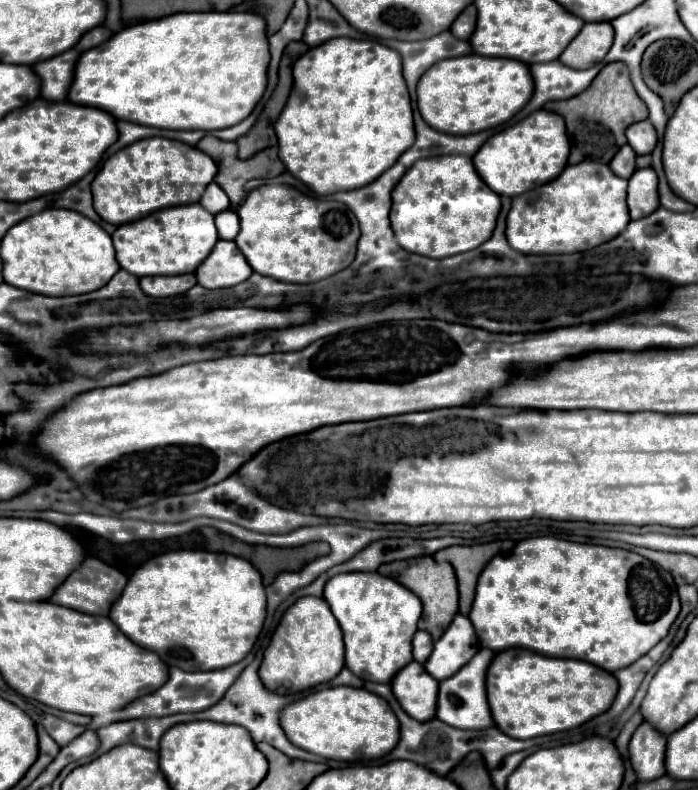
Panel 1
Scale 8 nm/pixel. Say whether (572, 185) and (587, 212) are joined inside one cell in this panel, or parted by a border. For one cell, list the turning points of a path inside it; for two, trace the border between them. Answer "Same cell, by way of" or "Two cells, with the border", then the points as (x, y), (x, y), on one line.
Same cell, by way of (584, 200)

